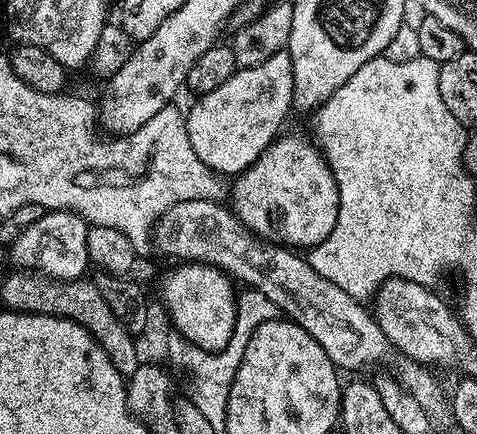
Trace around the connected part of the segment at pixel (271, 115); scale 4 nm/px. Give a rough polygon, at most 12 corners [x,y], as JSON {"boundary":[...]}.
{"boundary":[[289,50],[193,100],[196,157],[234,177],[281,132]]}

